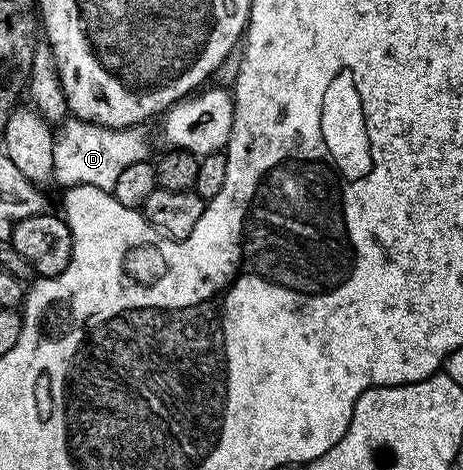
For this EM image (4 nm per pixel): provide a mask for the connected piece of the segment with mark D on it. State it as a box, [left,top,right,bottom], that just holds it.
[53,119,151,192]

